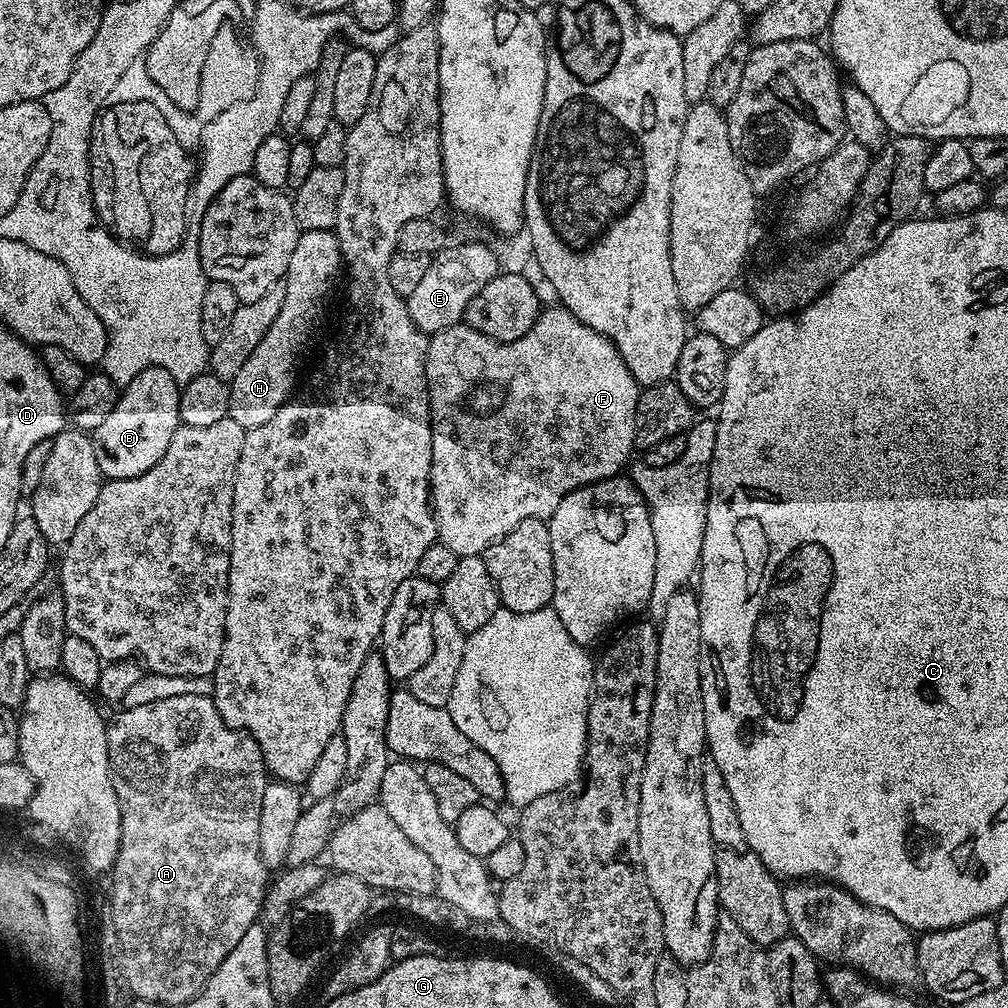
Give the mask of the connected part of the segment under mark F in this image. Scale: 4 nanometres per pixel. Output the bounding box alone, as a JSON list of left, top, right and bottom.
[426,306,641,557]

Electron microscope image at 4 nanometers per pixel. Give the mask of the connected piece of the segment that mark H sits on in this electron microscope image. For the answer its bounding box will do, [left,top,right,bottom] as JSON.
[228,231,341,430]

